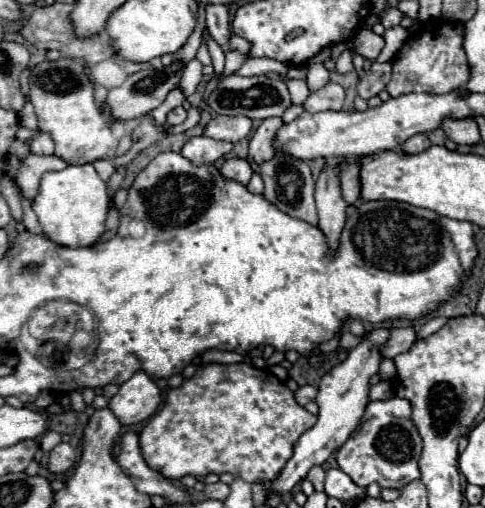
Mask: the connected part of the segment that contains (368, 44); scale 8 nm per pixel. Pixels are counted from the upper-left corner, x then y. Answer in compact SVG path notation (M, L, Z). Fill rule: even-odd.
M361 29L361 31L355 35L353 45L355 45L355 51L357 51L361 57L365 57L365 59L369 59L369 61L375 61L377 55L381 53L381 49L385 47L385 41L383 41L383 37L375 35L373 31Z

